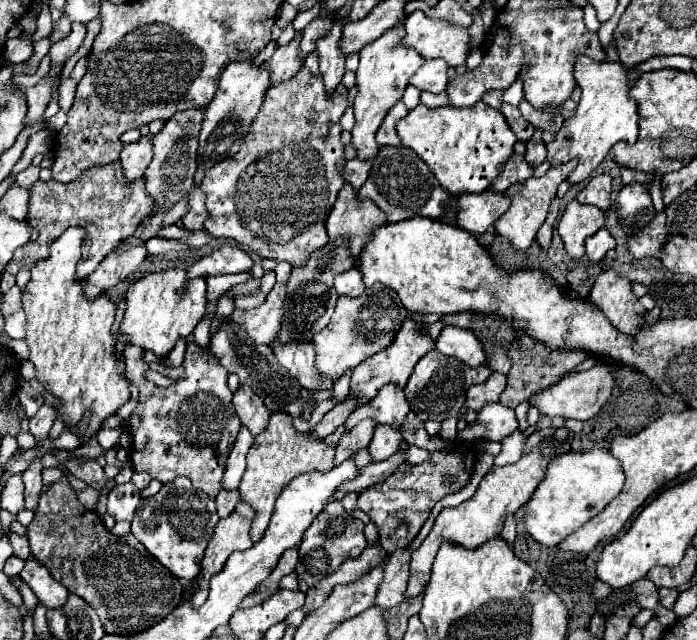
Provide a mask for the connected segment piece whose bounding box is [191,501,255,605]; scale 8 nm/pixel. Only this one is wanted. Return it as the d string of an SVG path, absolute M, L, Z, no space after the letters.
M239 501L233 513L217 523L217 529L205 549L203 555L203 579L201 585L197 585L197 593L191 597L191 605L203 605L205 603L205 593L209 591L209 579L221 571L221 565L225 565L225 557L233 551L249 549L253 545L251 541L251 521L255 517L255 509Z

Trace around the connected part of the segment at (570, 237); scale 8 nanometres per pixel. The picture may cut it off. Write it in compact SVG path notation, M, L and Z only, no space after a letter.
M571 201L557 225L557 231L565 243L565 251L579 259L585 253L585 239L595 235L605 225L605 213L595 205L583 205Z

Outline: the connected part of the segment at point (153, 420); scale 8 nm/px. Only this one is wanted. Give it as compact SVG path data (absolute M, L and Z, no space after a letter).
M191 341L183 359L183 375L169 387L157 387L145 377L149 363L143 359L143 353L145 349L137 345L128 345L123 351L125 376L139 387L137 411L123 421L123 429L133 437L129 459L135 471L147 471L161 483L185 475L197 489L203 489L215 499L221 491L225 457L241 427L231 403L233 393L227 387L227 371L207 347L199 347Z

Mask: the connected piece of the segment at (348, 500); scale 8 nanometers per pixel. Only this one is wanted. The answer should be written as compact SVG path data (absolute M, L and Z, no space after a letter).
M347 493L347 495L341 499L341 505L343 505L345 511L347 511L349 515L353 515L355 519L359 519L359 521L363 521L363 523L369 523L369 517L357 507L357 493Z

